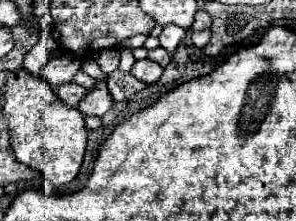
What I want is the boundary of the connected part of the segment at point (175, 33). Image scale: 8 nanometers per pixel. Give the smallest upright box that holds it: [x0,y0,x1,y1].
[158,24,186,52]

